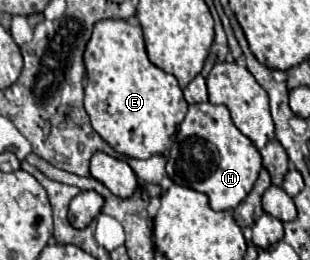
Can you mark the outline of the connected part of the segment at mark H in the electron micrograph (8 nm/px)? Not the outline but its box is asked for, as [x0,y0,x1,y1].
[166,102,262,210]

